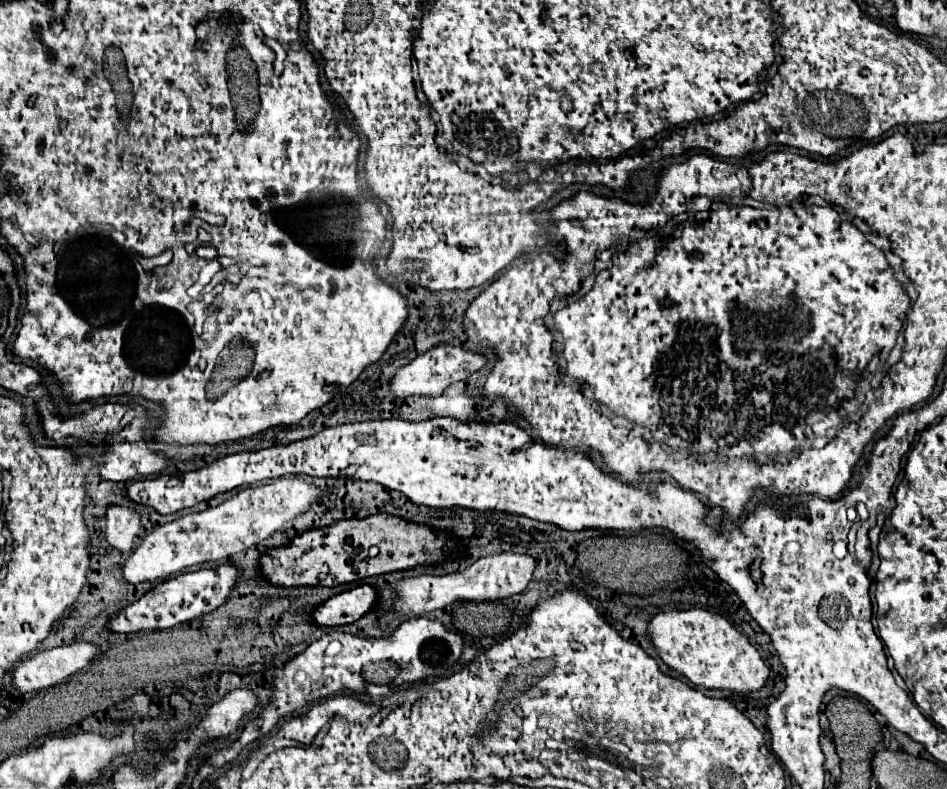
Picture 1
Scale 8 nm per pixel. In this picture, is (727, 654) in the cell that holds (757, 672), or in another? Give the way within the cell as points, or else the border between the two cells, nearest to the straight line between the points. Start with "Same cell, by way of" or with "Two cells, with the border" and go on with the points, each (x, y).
Same cell, by way of (727, 670)

